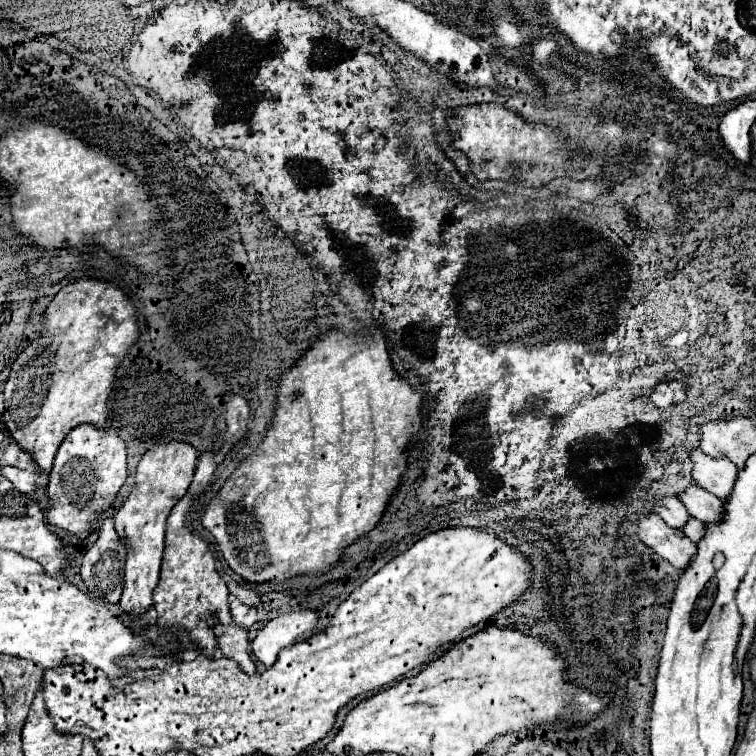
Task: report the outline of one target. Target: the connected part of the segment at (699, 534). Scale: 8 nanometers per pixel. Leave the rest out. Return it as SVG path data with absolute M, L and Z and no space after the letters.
M689 520L687 522L687 526L683 528L683 534L687 534L695 544L705 536L705 524L703 522L699 522L699 520Z

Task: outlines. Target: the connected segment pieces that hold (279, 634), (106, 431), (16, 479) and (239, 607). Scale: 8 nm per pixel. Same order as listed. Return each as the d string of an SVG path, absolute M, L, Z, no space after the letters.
M297 610L279 614L277 618L269 620L253 640L253 654L263 662L263 666L271 666L277 660L279 650L293 646L303 638L301 634L309 634L319 622L315 610Z
M79 424L61 442L53 470L49 474L47 494L51 498L47 522L73 532L81 540L87 538L99 514L111 506L117 490L127 478L127 448L113 428L93 428L93 424Z
M5 466L3 472L1 472L5 478L9 478L15 486L15 490L19 492L25 492L25 494L31 494L35 492L35 472L27 472L27 470L19 470L19 468L13 468L13 466Z
M235 598L235 600L231 600L231 616L233 616L233 622L237 622L239 626L251 628L253 622L257 620L257 610L251 606L245 606L243 602L239 602Z

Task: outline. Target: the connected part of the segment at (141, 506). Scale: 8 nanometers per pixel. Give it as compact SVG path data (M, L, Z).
M169 440L169 444L157 444L149 448L137 464L135 486L129 498L113 516L115 530L119 536L123 536L129 550L125 564L125 586L119 600L119 606L129 614L143 614L153 604L151 592L159 580L167 516L171 508L185 496L195 472L195 460L197 450L191 444L179 440Z

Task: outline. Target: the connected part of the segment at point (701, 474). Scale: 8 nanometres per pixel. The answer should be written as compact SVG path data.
M695 450L691 454L693 460L693 480L697 486L709 490L721 500L727 500L731 496L735 478L739 474L737 466L729 462L727 458L711 458L705 456L701 450Z

